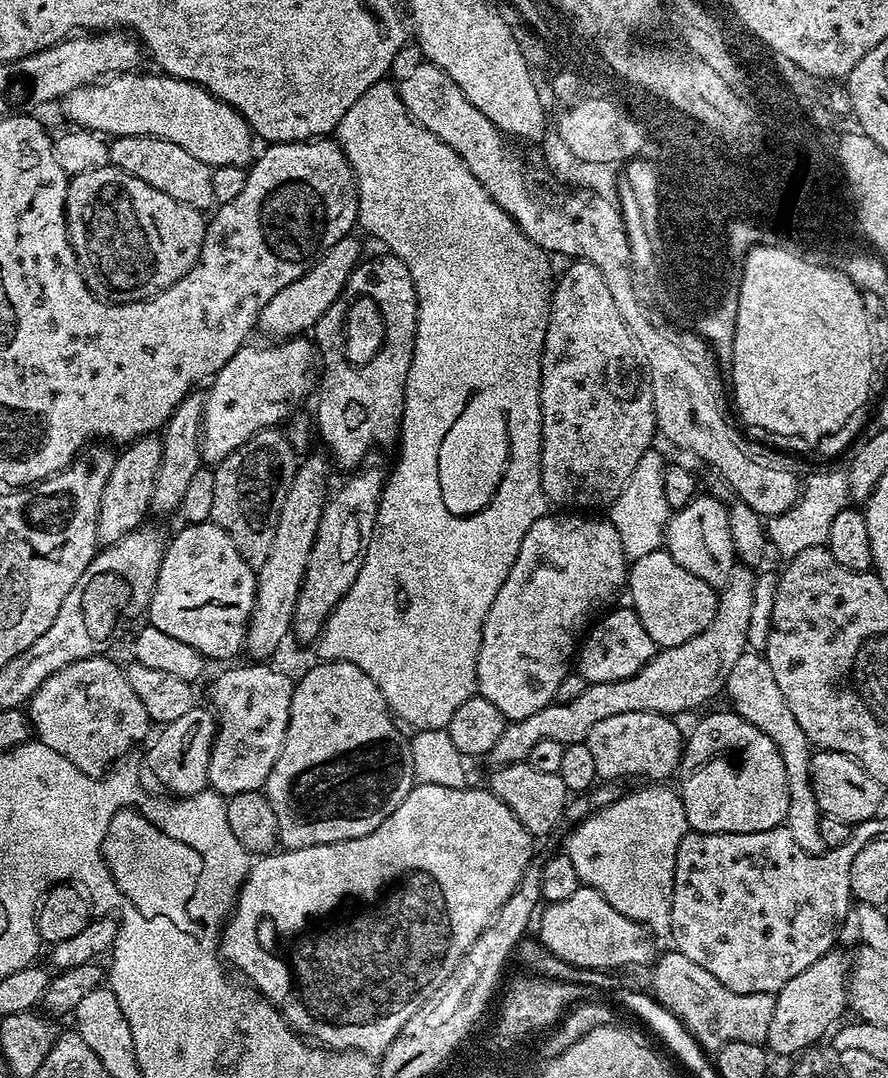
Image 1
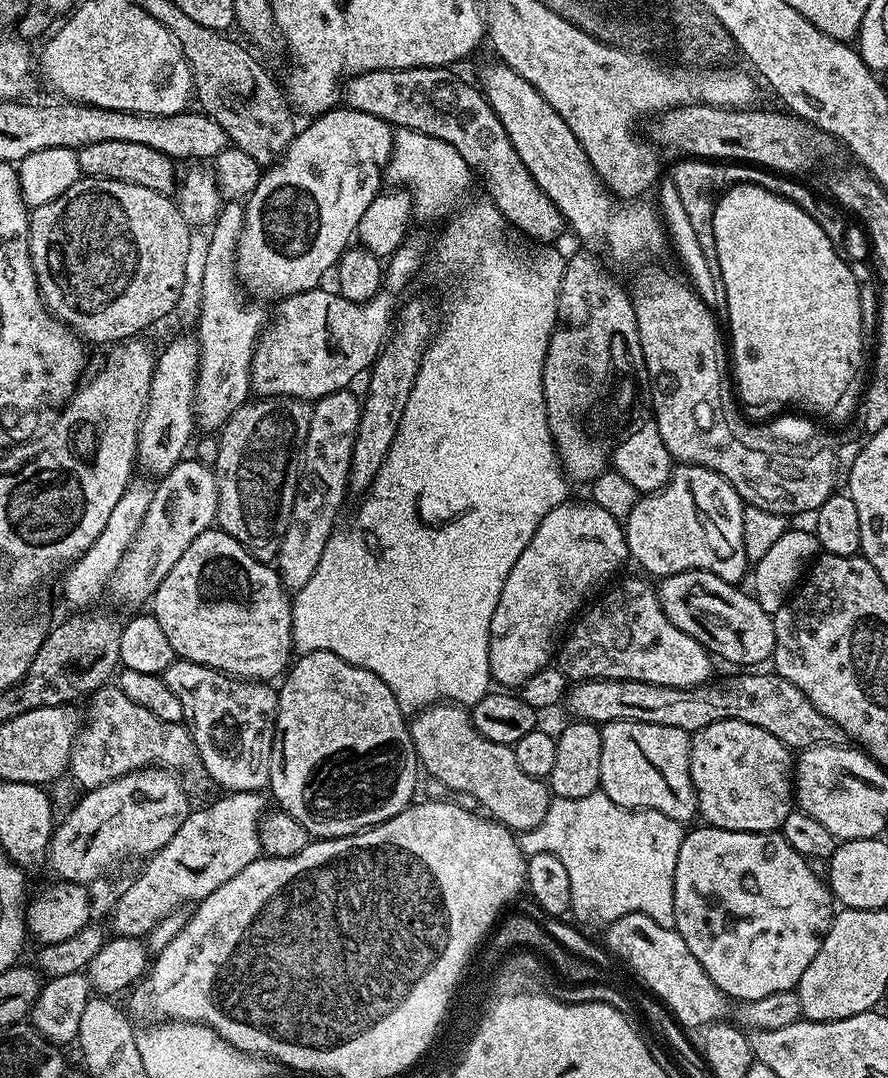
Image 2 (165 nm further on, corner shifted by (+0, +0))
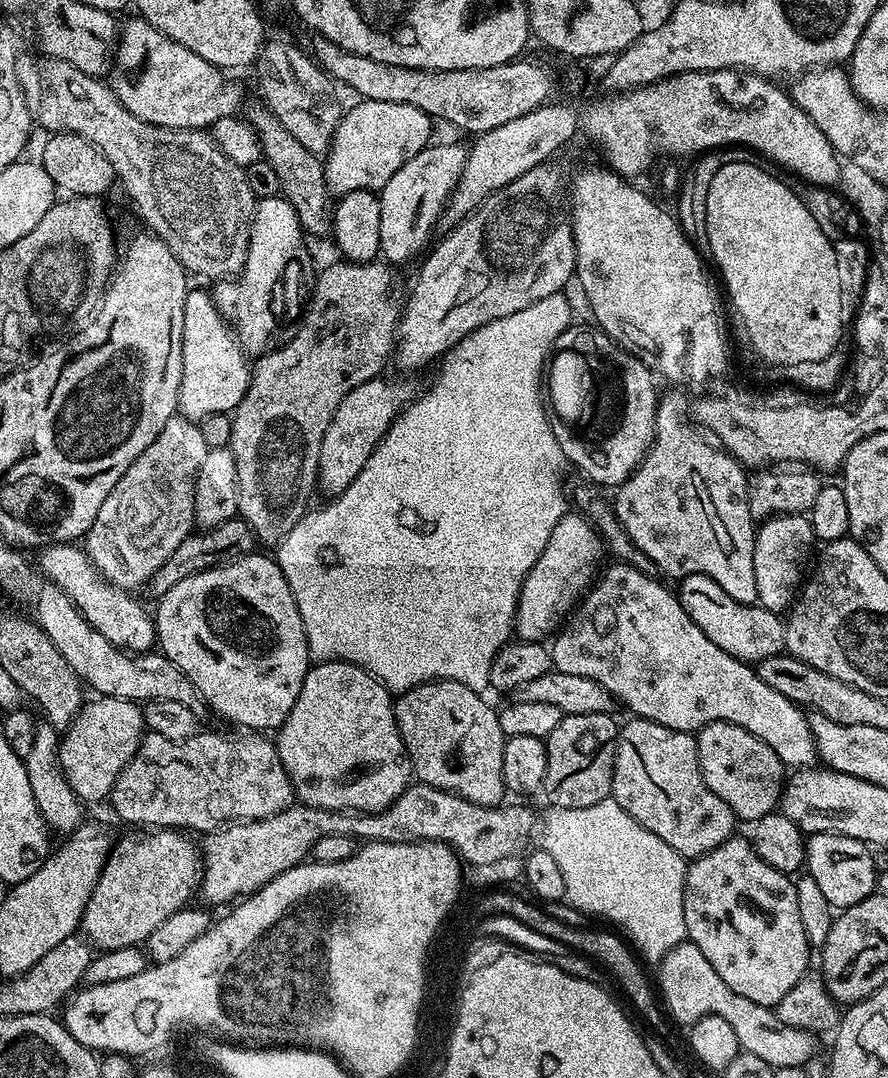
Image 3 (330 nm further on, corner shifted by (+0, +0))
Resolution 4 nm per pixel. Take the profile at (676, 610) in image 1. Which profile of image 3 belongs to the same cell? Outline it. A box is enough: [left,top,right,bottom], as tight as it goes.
[678,574,785,662]

